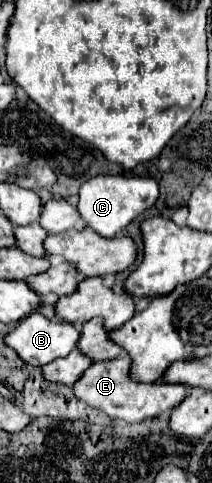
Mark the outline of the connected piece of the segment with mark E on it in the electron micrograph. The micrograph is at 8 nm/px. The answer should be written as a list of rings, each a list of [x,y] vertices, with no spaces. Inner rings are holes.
[[[127,358],[95,362],[73,384],[73,394],[81,402],[101,410],[109,418],[119,418],[125,422],[141,422],[141,420],[153,418],[161,412],[171,412],[183,400],[185,392],[187,392],[187,386],[131,382],[131,378],[127,378]]]

